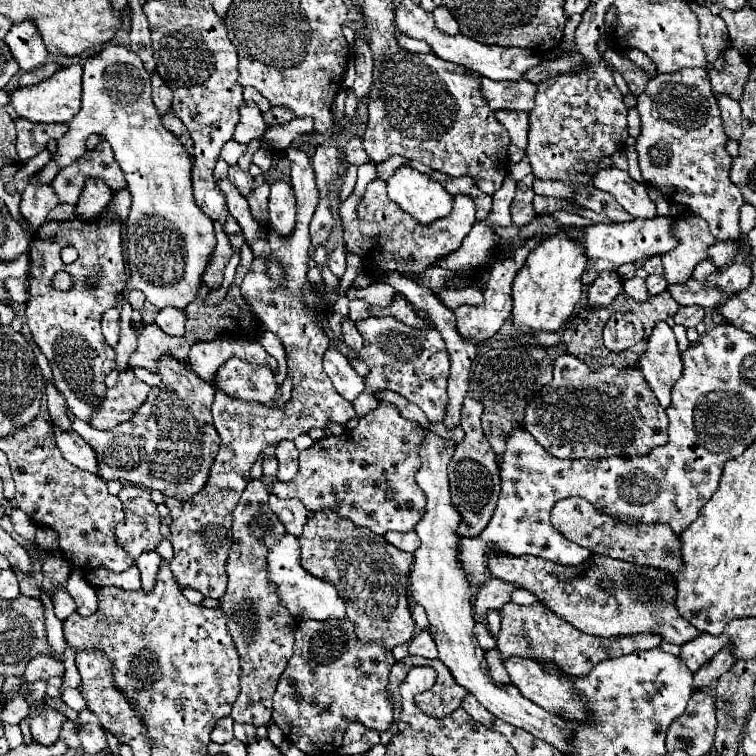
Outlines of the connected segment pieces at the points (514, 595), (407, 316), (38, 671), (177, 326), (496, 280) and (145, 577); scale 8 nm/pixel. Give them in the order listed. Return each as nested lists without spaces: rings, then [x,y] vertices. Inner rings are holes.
[[[519,588],[519,590],[511,592],[511,602],[513,604],[533,604],[533,602],[537,602],[537,598],[531,592],[525,592],[523,588]]]
[[[397,296],[393,300],[393,304],[389,308],[377,308],[377,306],[371,306],[371,314],[373,316],[395,316],[397,320],[413,326],[413,328],[427,328],[429,324],[425,324],[425,320],[421,320],[419,316],[415,316],[411,304],[403,298],[403,296]]]
[[[37,656],[27,664],[23,676],[27,682],[49,680],[51,676],[63,676],[63,662],[57,662],[51,656]]]
[[[163,308],[155,316],[155,324],[169,336],[185,334],[185,312],[177,312],[177,308]]]
[[[533,238],[533,240],[527,240],[525,246],[521,246],[521,250],[515,250],[515,254],[511,258],[505,258],[503,262],[497,260],[491,268],[491,278],[489,278],[489,284],[487,284],[487,290],[485,290],[485,302],[481,306],[459,306],[455,308],[455,316],[457,316],[457,332],[463,336],[463,338],[471,338],[473,342],[483,342],[487,338],[491,338],[495,332],[499,332],[501,324],[505,322],[505,318],[509,318],[511,314],[511,284],[513,284],[513,278],[515,274],[523,268],[525,260],[527,260],[527,254],[539,244],[539,238]]]
[[[143,552],[143,554],[135,560],[135,566],[137,566],[139,572],[141,572],[141,590],[143,590],[143,592],[151,592],[151,590],[155,588],[159,564],[161,564],[161,558],[159,558],[157,552]]]

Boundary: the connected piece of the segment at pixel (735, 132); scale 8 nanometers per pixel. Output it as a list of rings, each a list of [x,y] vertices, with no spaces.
[[[729,96],[719,98],[719,108],[721,108],[721,118],[723,118],[723,128],[729,140],[739,140],[743,130],[741,130],[741,108],[739,102],[729,100]]]

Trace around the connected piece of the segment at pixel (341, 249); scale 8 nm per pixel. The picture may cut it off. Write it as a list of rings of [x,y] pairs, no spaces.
[[[337,246],[333,252],[331,252],[331,256],[329,256],[329,260],[327,260],[327,266],[329,266],[329,270],[335,274],[335,276],[343,276],[343,272],[345,272],[345,258],[347,258],[347,254],[349,254],[349,250],[345,248],[345,246]]]

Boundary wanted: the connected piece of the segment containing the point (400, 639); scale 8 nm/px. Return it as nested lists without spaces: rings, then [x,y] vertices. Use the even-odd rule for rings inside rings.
[[[317,510],[313,512],[311,520],[305,524],[305,530],[299,536],[301,544],[301,566],[317,578],[325,578],[331,582],[339,596],[343,598],[347,606],[347,618],[355,624],[355,634],[357,640],[363,644],[381,644],[385,650],[393,650],[397,644],[405,644],[413,638],[413,618],[411,618],[411,608],[407,600],[407,586],[409,586],[409,570],[413,564],[413,554],[401,552],[399,548],[391,546],[389,542],[379,538],[367,528],[357,528],[351,520],[339,516],[337,512],[331,510]]]

